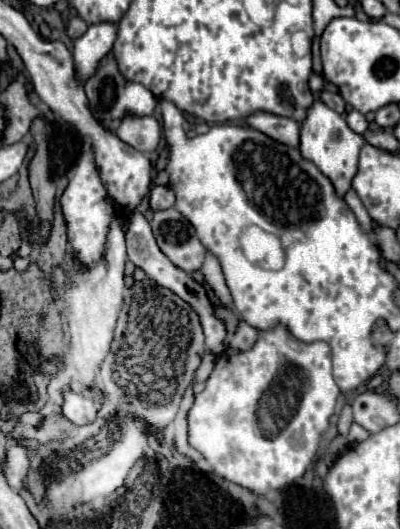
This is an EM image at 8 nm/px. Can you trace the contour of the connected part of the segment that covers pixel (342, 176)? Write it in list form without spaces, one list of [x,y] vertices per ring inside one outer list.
[[[314,101],[306,109],[306,119],[300,123],[300,153],[304,159],[312,161],[334,185],[336,193],[342,197],[350,189],[350,181],[358,169],[358,153],[366,145],[364,137],[354,133],[346,119],[334,109],[326,107],[322,101]]]

